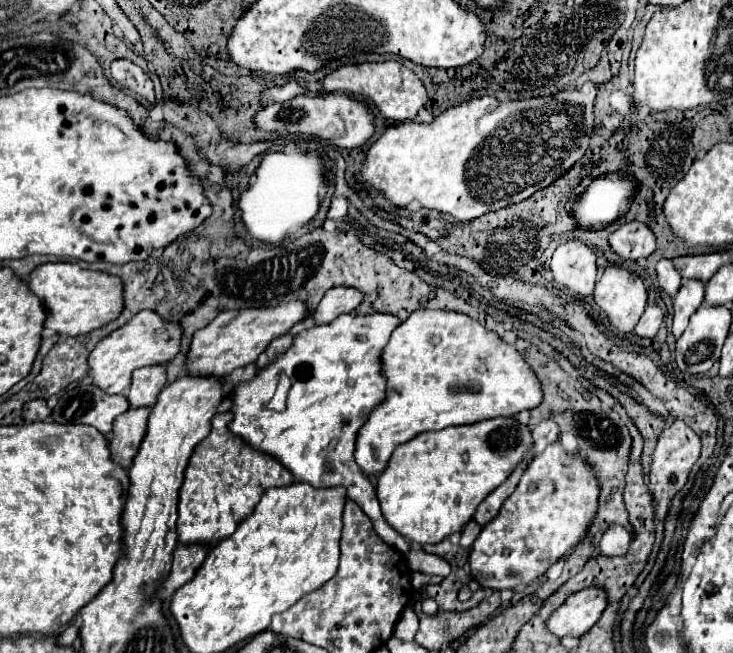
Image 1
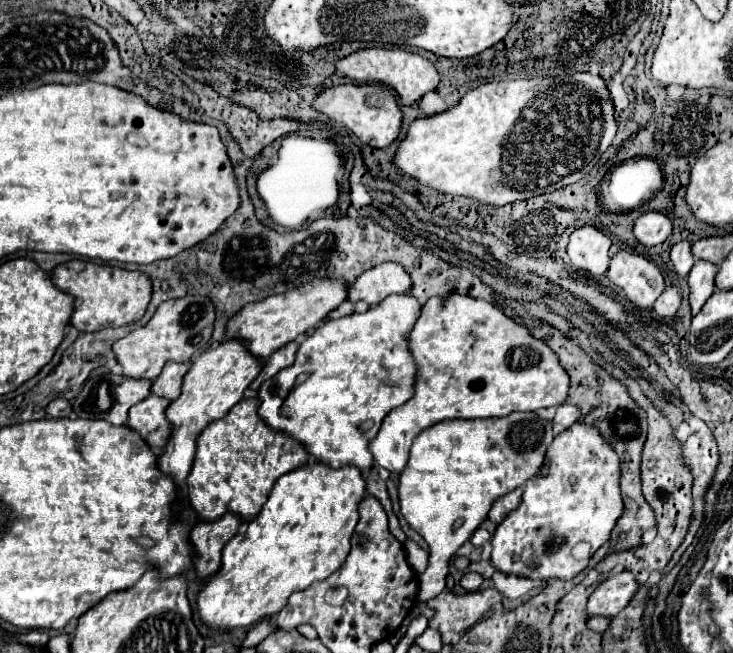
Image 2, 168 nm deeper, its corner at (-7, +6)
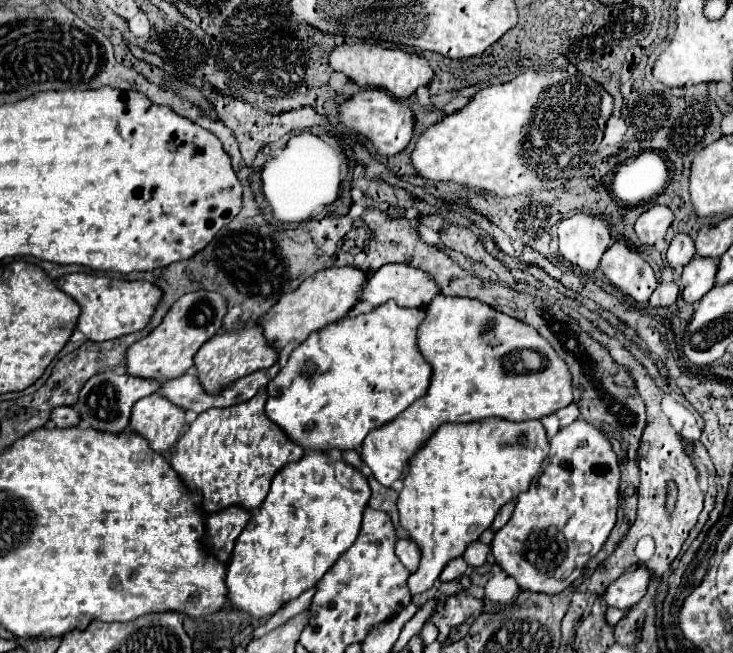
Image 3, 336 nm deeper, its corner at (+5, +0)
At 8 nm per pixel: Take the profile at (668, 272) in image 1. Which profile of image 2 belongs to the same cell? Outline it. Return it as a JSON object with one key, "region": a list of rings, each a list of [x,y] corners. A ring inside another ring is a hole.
{"region":[[[678,242],[672,246],[670,250],[670,258],[674,264],[674,270],[678,276],[686,276],[690,272],[690,268],[694,266],[694,256],[692,256],[692,244],[690,242]]]}

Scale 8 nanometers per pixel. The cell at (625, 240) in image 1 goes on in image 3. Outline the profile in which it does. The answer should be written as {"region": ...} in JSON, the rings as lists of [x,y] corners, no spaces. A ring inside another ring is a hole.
{"region":[[[652,206],[648,208],[634,224],[636,236],[642,246],[652,246],[660,238],[664,238],[668,226],[672,224],[674,216],[666,206]]]}

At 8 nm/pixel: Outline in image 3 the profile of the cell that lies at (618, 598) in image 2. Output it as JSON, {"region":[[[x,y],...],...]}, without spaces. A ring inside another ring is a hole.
{"region":[[[636,568],[636,570],[628,570],[624,572],[620,578],[616,578],[616,582],[612,582],[612,586],[608,586],[608,590],[602,594],[604,604],[610,608],[632,608],[644,594],[650,582],[650,572],[646,568]]]}

